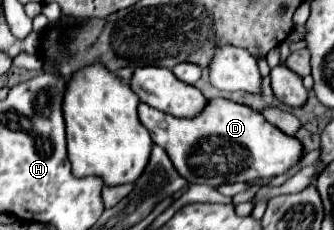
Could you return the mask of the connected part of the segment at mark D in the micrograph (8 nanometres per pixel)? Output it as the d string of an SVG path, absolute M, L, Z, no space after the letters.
M223 97L207 101L205 109L193 119L171 117L139 103L139 121L149 129L155 145L167 151L177 173L189 183L211 187L239 181L257 183L285 173L303 153L303 147L295 137L289 137L267 123L259 111Z

